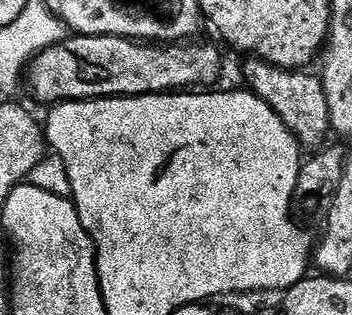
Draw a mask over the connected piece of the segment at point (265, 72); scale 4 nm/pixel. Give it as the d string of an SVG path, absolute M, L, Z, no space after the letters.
M247 56L242 65L242 73L246 76L249 92L254 93L292 131L299 146L306 151L317 151L327 144L326 136L331 136L330 116L328 115L328 99L324 95L321 76L310 74L310 71L281 69L262 61L259 57Z

